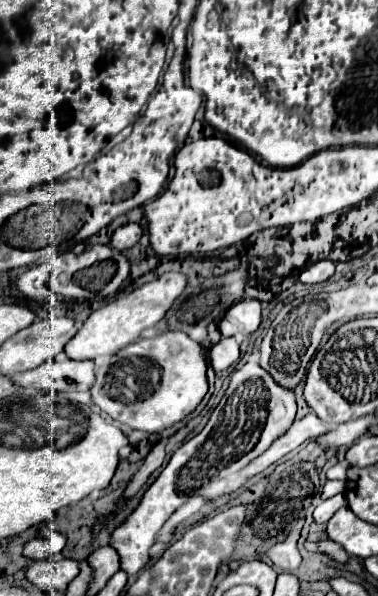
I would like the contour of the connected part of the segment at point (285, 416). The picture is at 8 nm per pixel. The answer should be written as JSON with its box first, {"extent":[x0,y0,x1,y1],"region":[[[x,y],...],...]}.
{"extent":[109,363,293,577],"region":[[[245,363],[241,369],[233,371],[229,387],[203,431],[173,453],[167,467],[141,497],[139,507],[135,507],[135,511],[111,533],[109,545],[119,553],[121,571],[133,577],[149,561],[149,547],[171,513],[211,477],[227,477],[259,457],[273,439],[285,433],[285,429],[293,423],[293,417],[293,391],[277,385],[277,381],[259,363]]]}

